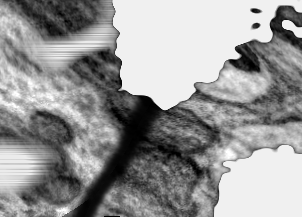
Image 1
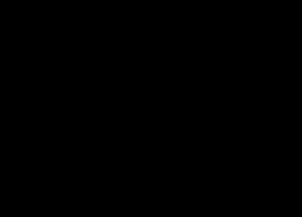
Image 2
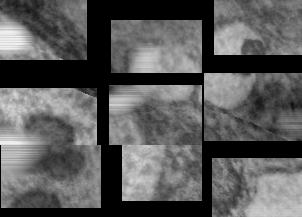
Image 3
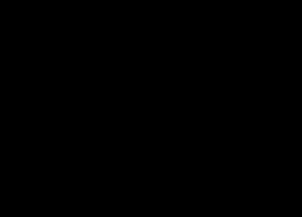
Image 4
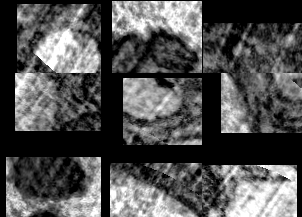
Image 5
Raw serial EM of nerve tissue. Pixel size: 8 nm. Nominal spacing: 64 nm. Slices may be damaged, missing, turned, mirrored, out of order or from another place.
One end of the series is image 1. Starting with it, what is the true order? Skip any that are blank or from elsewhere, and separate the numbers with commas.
1, 3, 5

